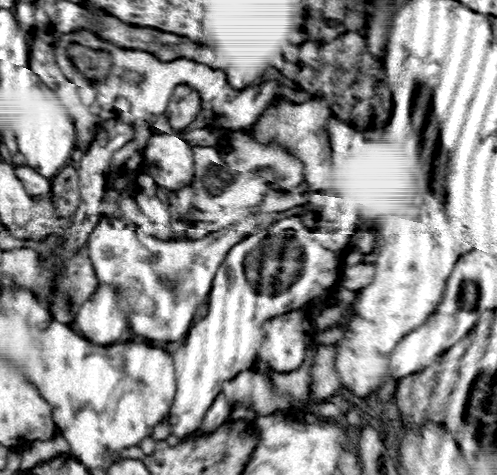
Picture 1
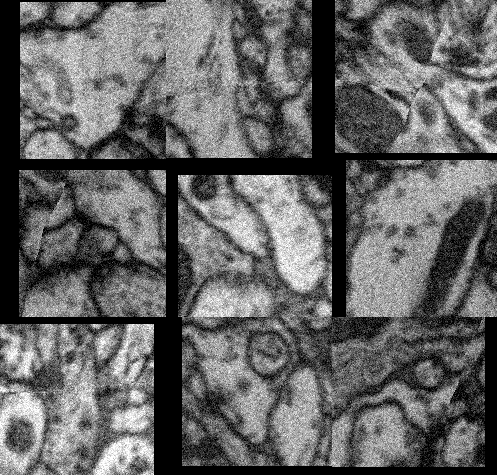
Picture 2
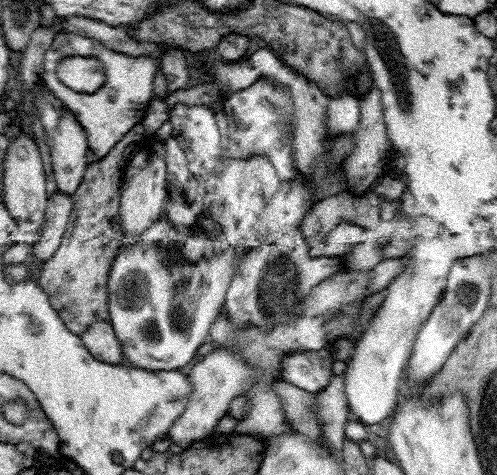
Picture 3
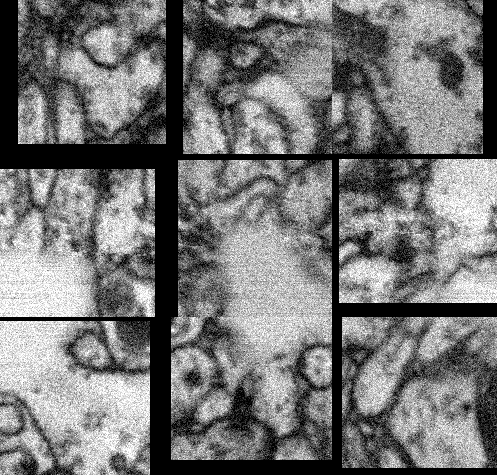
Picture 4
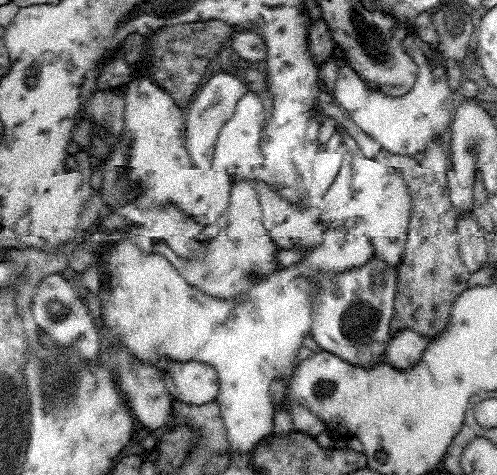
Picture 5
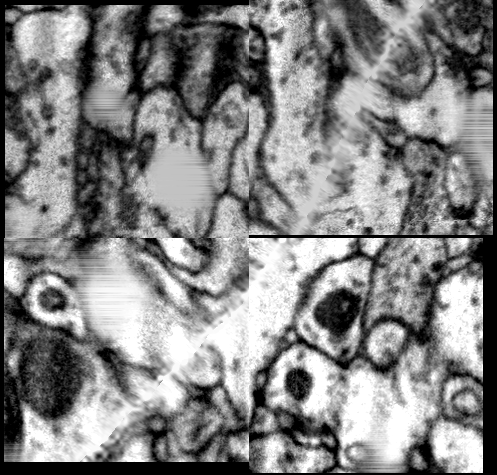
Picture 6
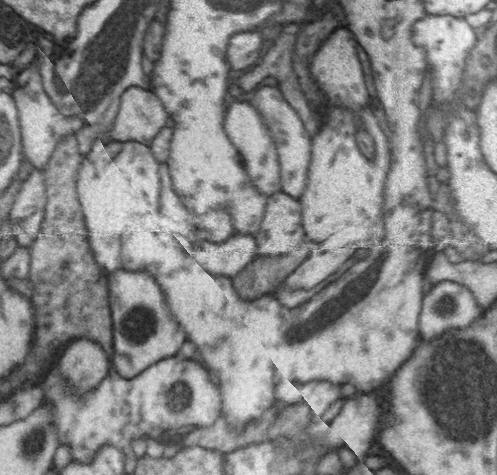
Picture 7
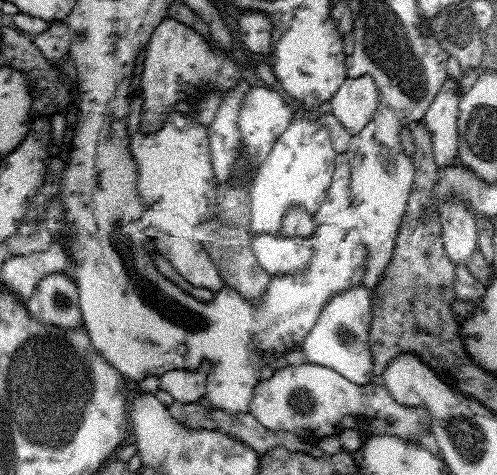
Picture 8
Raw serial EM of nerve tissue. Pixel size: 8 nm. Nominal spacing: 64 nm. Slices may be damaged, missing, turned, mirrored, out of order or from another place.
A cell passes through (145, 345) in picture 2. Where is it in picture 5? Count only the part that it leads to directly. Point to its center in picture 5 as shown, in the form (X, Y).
(476, 151)

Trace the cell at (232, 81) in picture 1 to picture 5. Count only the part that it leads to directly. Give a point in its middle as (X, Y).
(251, 47)

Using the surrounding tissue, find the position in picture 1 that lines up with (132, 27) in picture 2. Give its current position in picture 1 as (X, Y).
(50, 351)

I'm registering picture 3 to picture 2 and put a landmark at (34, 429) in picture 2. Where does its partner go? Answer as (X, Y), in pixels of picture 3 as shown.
(118, 280)

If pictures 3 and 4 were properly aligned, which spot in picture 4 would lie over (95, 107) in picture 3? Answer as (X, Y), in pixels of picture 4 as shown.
(108, 82)

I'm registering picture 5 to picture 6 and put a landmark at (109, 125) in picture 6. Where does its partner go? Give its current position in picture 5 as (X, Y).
(96, 113)

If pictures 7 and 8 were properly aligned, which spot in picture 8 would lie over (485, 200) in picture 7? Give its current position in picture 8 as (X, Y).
(17, 178)

